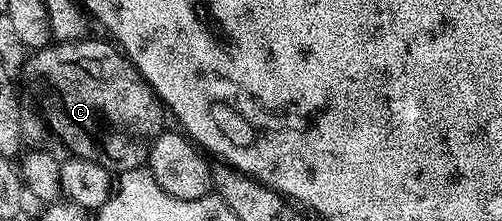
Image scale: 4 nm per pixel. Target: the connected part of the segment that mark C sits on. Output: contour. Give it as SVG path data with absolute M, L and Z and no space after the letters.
M85 37L78 40L77 43L57 43L53 42L51 45L43 47L41 51L31 52L27 57L28 60L24 63L24 68L21 69L20 75L24 78L24 87L22 83L22 91L29 95L30 98L36 102L36 107L40 110L42 118L48 122L48 127L69 147L71 154L77 159L85 159L86 161L94 161L98 165L102 165L105 169L113 173L122 171L129 171L135 167L145 166L148 162L148 154L154 145L154 141L166 129L166 108L154 92L152 87L147 83L138 73L138 69L125 57L123 51L119 47L113 45L111 42L105 41L103 43L100 39L92 39L93 37Z

